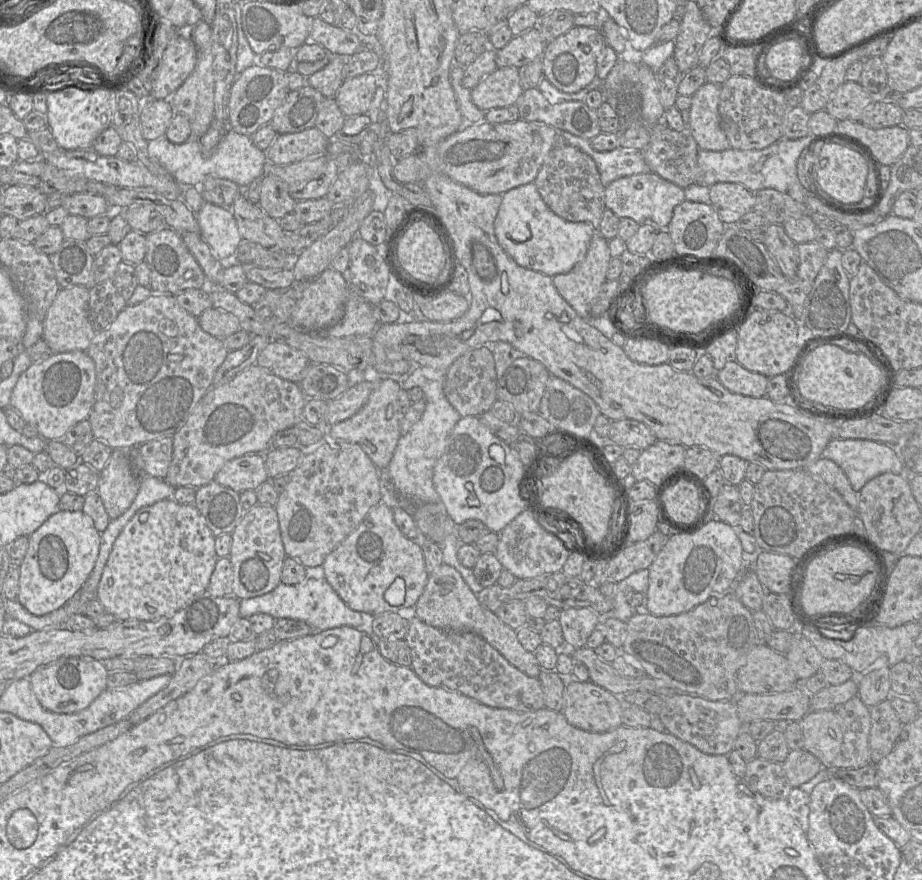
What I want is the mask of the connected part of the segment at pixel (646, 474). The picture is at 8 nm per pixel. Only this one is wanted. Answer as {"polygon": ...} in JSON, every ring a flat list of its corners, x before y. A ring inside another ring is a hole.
{"polygon":[[656,441,641,451,632,465,631,475,635,481,645,480,656,486,664,476,684,466,686,447,666,441]]}

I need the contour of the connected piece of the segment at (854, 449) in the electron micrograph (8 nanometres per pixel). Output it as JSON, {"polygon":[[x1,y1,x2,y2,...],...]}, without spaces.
{"polygon":[[833,439,822,451,821,457,835,462,844,471,852,488,857,492,860,492,867,482,881,474,906,473,901,449,872,440]]}

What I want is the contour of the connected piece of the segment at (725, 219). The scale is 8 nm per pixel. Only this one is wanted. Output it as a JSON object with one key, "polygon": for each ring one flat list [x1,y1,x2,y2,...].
{"polygon":[[715,183,709,187,709,194,709,203,724,224,734,224,755,203,754,192,738,183]]}

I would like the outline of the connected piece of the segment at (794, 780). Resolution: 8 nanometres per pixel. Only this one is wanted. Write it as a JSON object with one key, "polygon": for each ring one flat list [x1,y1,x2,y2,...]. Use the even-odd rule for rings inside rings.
{"polygon":[[806,749,790,750,781,765,793,788,808,782,823,769,819,759]]}

